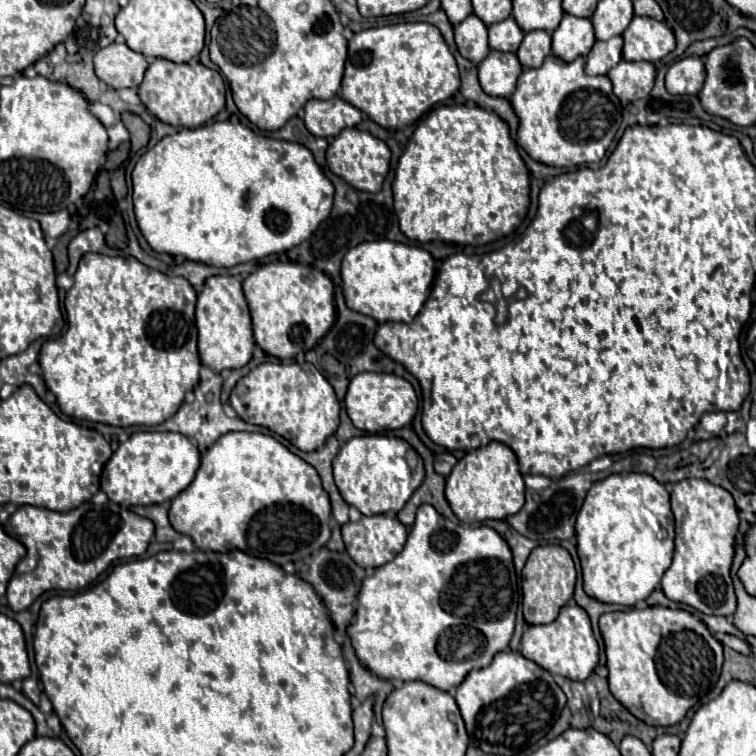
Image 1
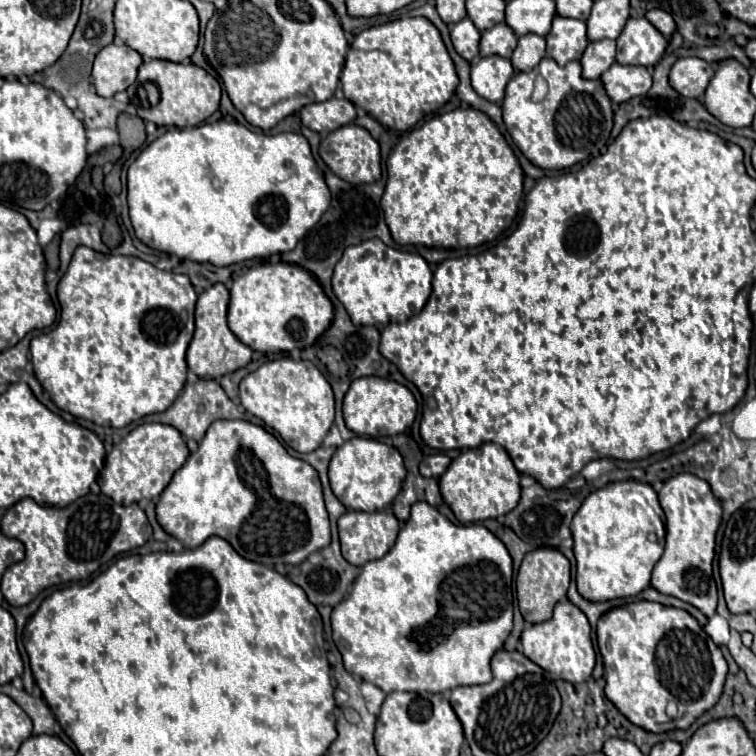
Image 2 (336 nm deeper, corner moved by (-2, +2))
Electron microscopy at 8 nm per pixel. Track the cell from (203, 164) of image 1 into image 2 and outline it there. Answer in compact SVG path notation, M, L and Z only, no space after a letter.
M229 115L211 125L172 127L149 143L129 167L127 191L129 215L139 241L151 249L215 267L291 251L331 201L329 187L303 135L253 133Z

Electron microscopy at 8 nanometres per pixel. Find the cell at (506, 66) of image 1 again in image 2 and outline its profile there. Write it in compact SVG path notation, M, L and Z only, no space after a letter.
M497 55L481 57L471 67L471 85L483 99L501 103L511 75L513 75L513 65L509 59Z

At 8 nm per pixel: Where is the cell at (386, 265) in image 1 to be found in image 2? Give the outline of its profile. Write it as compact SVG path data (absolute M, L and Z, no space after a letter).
M369 239L345 249L335 265L333 293L355 325L387 325L391 321L407 319L423 309L431 295L431 269L417 253L397 251L387 247L381 239Z

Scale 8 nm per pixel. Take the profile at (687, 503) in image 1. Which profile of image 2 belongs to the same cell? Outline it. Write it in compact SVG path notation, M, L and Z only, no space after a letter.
M681 473L665 481L659 491L659 503L667 517L667 543L663 557L657 561L651 577L651 587L659 593L677 597L697 607L703 615L713 617L717 609L717 585L713 579L713 557L715 557L715 535L721 525L721 503L715 499L707 481Z

